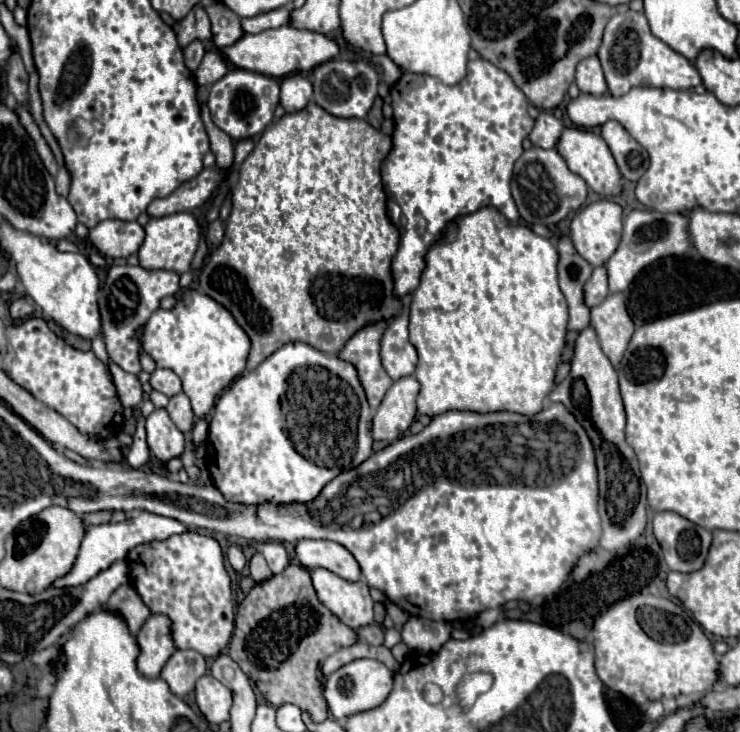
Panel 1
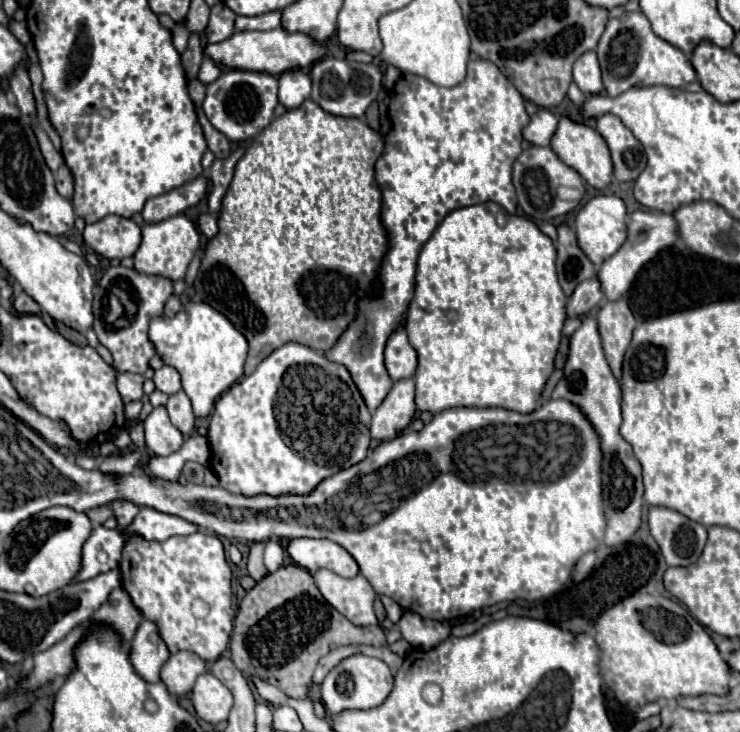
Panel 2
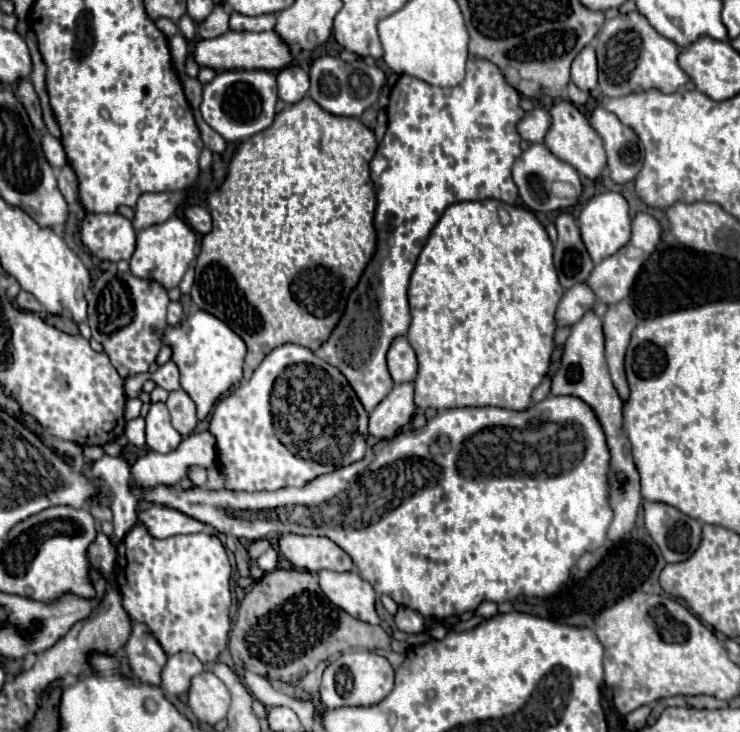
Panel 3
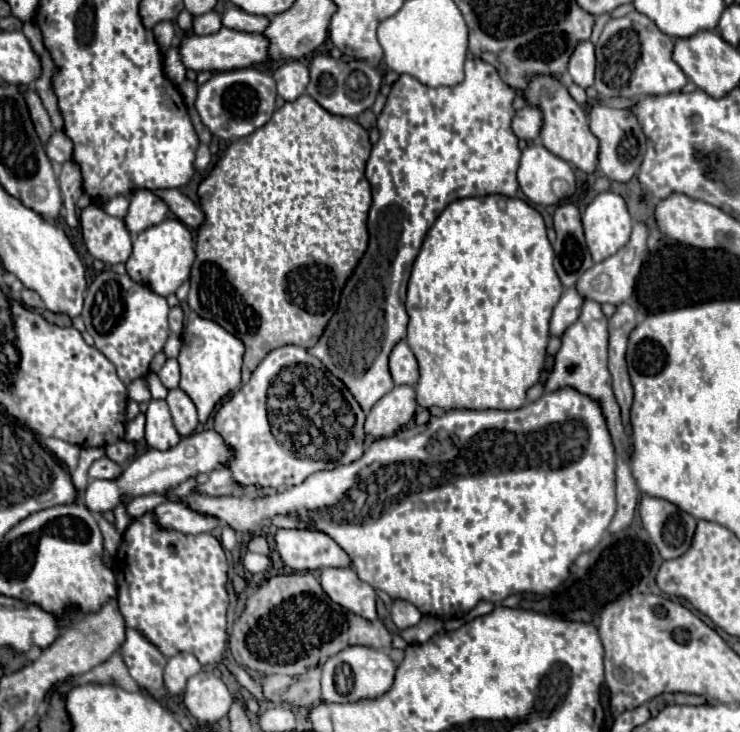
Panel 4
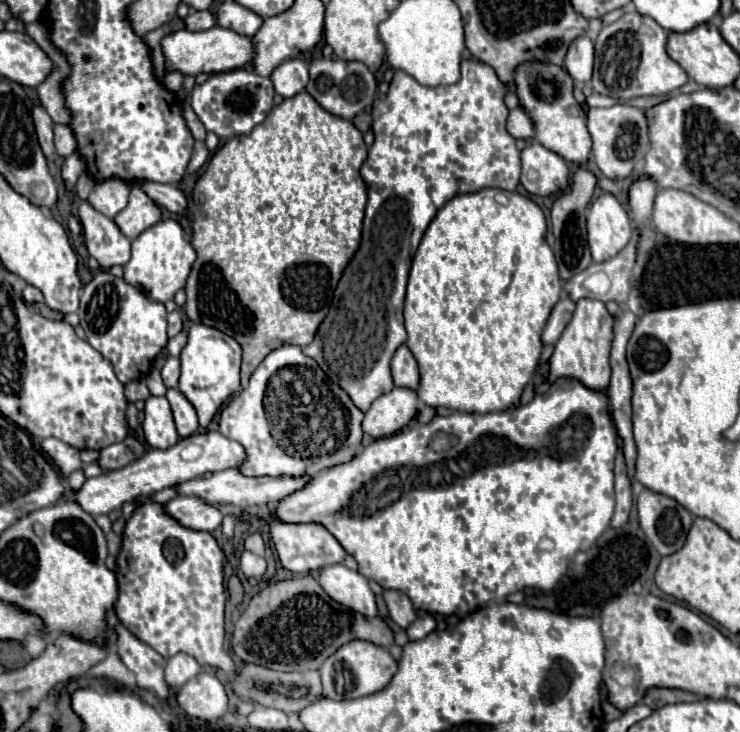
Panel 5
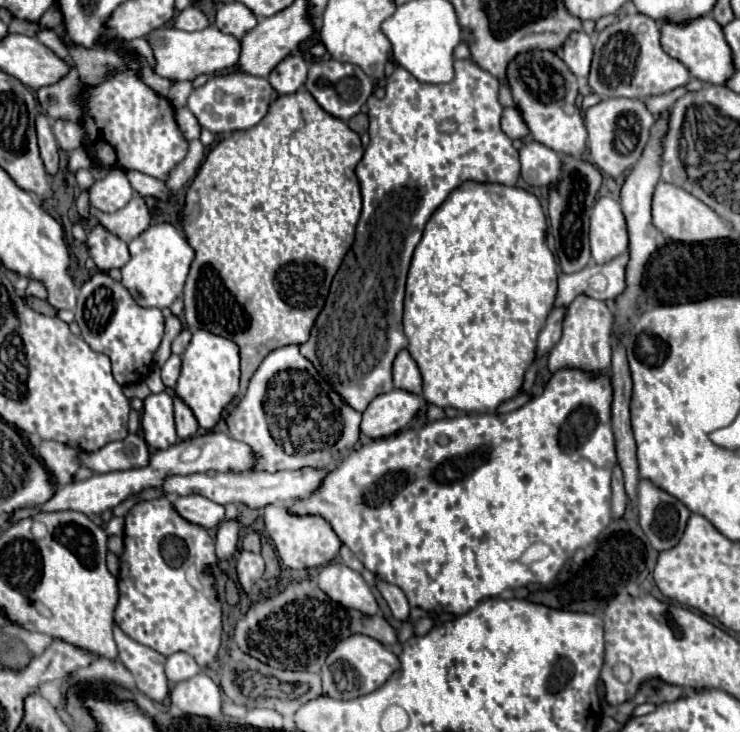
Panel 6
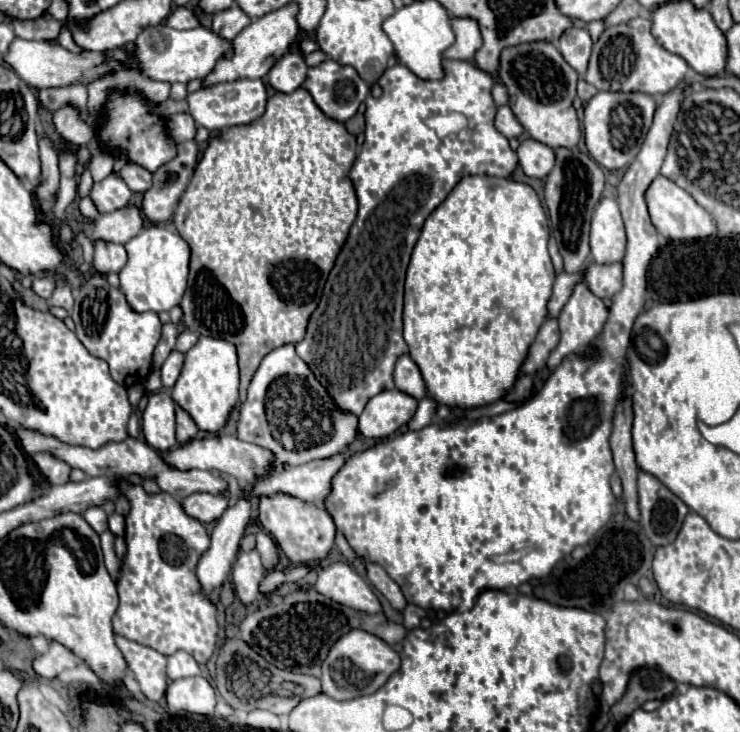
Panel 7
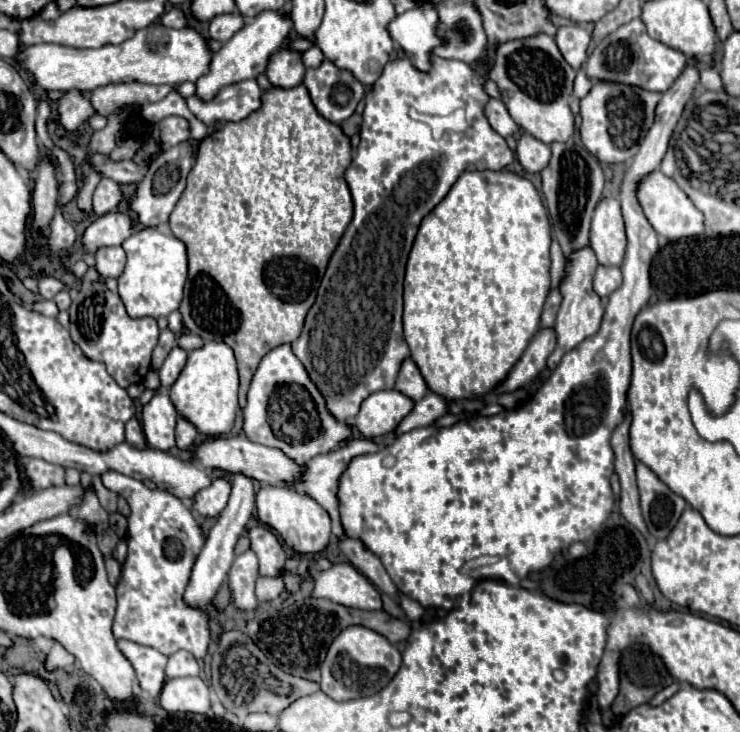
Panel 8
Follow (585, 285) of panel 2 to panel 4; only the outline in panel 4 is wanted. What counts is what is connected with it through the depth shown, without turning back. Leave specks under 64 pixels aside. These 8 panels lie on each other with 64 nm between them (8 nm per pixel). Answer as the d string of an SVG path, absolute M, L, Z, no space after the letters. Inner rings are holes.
M566 288L560 302L554 308L552 320L550 320L550 334L562 334L574 320L580 316L580 308L584 304L584 296L576 288Z

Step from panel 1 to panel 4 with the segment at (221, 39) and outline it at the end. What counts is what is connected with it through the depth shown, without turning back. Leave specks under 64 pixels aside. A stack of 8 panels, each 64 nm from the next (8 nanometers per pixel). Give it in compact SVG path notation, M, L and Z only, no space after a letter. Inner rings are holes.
M216 10L194 18L194 34L198 34L198 36L216 34L220 28L222 28L222 14L218 14Z

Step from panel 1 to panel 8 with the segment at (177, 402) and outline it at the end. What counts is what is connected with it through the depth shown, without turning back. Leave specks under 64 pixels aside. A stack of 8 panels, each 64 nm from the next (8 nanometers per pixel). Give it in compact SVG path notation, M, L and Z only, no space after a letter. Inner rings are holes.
M178 416L178 424L176 424L176 444L180 450L188 450L194 446L198 436L198 430L192 422L188 422L184 416Z

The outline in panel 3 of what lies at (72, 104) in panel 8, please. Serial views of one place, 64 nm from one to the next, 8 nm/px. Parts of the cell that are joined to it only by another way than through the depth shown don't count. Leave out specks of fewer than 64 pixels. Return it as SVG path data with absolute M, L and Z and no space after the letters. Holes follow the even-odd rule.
M42 132L42 150L52 168L62 168L66 164L66 154L60 140L52 138L48 132Z

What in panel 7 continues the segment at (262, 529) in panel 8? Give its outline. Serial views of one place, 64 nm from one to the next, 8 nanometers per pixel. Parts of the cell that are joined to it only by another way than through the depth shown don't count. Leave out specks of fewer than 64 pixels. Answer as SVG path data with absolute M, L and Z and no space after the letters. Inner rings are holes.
M258 532L256 534L256 550L262 556L264 568L272 568L278 562L278 548L276 542L266 534L266 532Z

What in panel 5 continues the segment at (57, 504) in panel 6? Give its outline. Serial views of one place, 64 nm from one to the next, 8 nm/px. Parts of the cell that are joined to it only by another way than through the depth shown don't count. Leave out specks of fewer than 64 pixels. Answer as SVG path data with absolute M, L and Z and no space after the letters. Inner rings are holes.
M206 430L192 434L188 438L178 440L172 448L166 450L148 450L142 458L134 460L132 464L106 472L96 478L88 478L80 492L70 492L68 496L74 498L86 512L92 516L108 514L112 510L120 510L124 502L132 502L138 496L150 496L154 492L160 492L168 486L176 486L194 478L200 478L208 472L218 472L226 468L236 468L244 460L244 448L240 444L234 444L232 440L226 440L216 430Z

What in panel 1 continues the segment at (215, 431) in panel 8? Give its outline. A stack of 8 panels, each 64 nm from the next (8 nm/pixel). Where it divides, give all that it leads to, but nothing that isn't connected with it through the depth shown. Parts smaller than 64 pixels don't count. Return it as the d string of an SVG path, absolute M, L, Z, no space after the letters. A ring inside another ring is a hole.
M186 288L174 308L158 308L148 318L142 348L152 356L158 368L170 368L182 376L184 394L190 398L194 414L204 418L212 410L218 394L244 372L250 338L222 304L198 290ZM186 384L190 384L190 392L186 392Z

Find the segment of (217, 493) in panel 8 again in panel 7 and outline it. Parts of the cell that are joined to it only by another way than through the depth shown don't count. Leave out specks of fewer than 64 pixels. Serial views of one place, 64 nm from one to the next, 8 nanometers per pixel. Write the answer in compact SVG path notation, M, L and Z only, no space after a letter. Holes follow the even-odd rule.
M198 492L198 494L190 494L180 504L188 516L196 518L202 524L210 524L224 514L228 506L226 502L228 502L228 496L210 496L210 494Z

